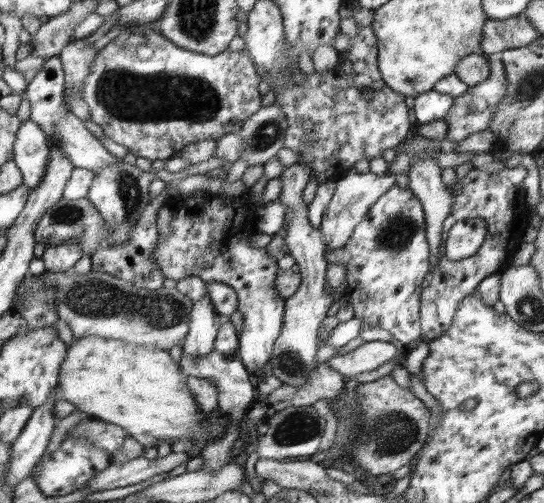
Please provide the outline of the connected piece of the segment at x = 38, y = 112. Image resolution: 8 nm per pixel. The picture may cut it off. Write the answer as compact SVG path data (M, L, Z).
M58 56L51 57L25 90L31 105L31 121L35 121L45 131L48 141L53 141L55 147L64 151L62 154L68 157L74 167L96 171L120 161L121 159L107 151L101 141L85 127L83 121L68 109L68 105L65 105L65 89L63 63Z

